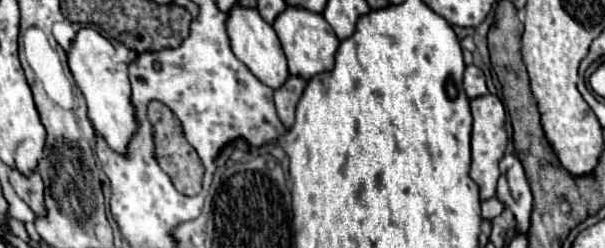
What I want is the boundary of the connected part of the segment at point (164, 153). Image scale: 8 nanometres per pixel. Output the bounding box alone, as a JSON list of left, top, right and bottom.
[148,101,204,195]

